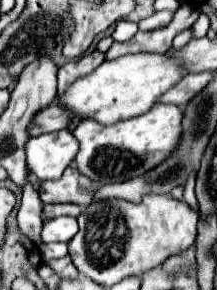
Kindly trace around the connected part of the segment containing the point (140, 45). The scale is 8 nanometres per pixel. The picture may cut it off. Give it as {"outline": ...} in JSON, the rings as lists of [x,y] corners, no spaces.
{"outline":[[[138,31],[130,41],[126,43],[112,43],[112,47],[106,51],[106,61],[118,59],[128,53],[140,53],[140,51],[154,51],[154,53],[166,53],[172,45],[176,33],[170,31]]]}

